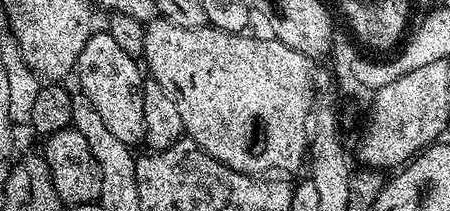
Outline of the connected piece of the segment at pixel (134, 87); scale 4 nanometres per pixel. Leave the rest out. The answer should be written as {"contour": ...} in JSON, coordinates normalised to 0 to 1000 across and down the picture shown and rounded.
{"contour":[[[209,147],[193,185],[184,242],[176,242],[167,370],[178,436],[202,469],[202,507],[220,526],[229,583],[256,640],[291,697],[311,692],[322,664],[318,583],[318,412],[324,370],[304,270],[293,270],[256,204],[240,147]]]}

